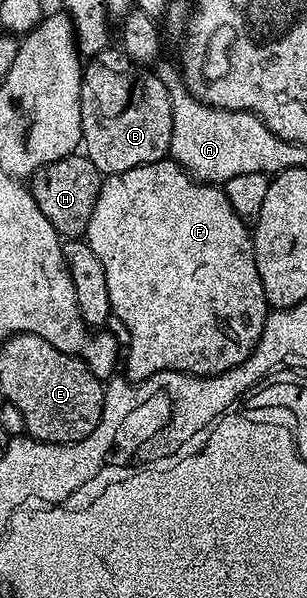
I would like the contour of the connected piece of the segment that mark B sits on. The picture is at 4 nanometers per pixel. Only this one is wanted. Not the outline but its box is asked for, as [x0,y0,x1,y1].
[80,48,172,176]

